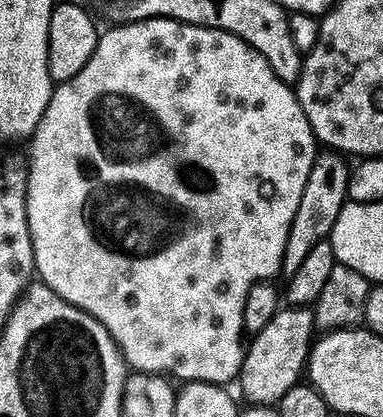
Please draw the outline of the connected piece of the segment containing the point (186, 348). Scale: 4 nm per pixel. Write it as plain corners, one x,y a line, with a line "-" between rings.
154,16
148,20
119,22
111,26
108,32
104,31
100,35
89,62
85,62
85,66
81,66
81,70
77,74
73,74
73,78
54,85
49,98
49,106
45,106
45,114
41,118
41,122
35,127
35,132
29,138
31,152
29,151
29,163
27,165
27,221
33,242
35,270
38,279
42,283
48,284
58,296
65,298
65,302
85,310
93,318
97,318
97,322
101,322
101,326
105,326
105,330
109,330
109,334
115,339
120,354
127,361
128,369
136,372
166,374
176,381
179,379
179,382
200,380
201,382
224,386
230,385
230,380
232,383
243,369
245,294
249,294
249,290
257,282
262,280
271,282
280,275
286,240
289,238
293,218
301,203
302,192
305,190
306,179
309,178
310,168
313,166
317,155
317,141
309,126
309,118
305,118
305,110
301,110
301,102
297,102
294,87
290,83
286,84
279,76
282,75
277,69
252,44
246,44
244,40
237,38
237,34
229,34
220,28
203,28
199,24
183,24
180,20
171,20
167,16

